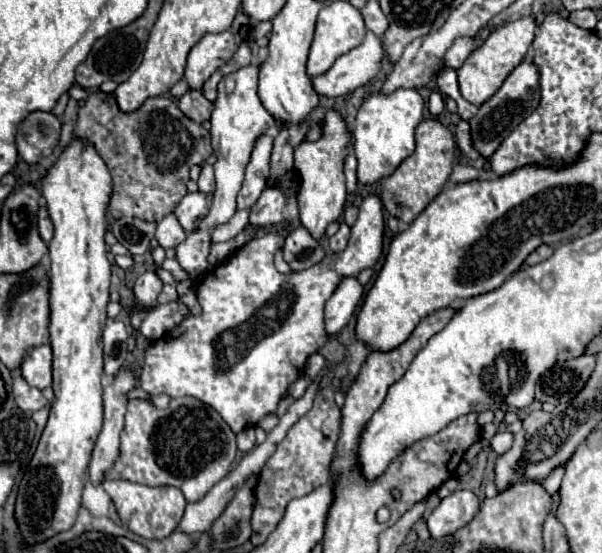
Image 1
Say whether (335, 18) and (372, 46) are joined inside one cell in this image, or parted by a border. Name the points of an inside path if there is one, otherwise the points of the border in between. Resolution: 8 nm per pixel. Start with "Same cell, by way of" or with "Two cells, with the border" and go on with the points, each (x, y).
Two cells, with the border (311, 79), (325, 74), (327, 70), (331, 69), (337, 58), (340, 58), (343, 54), (348, 54), (353, 48), (362, 44), (366, 31)

